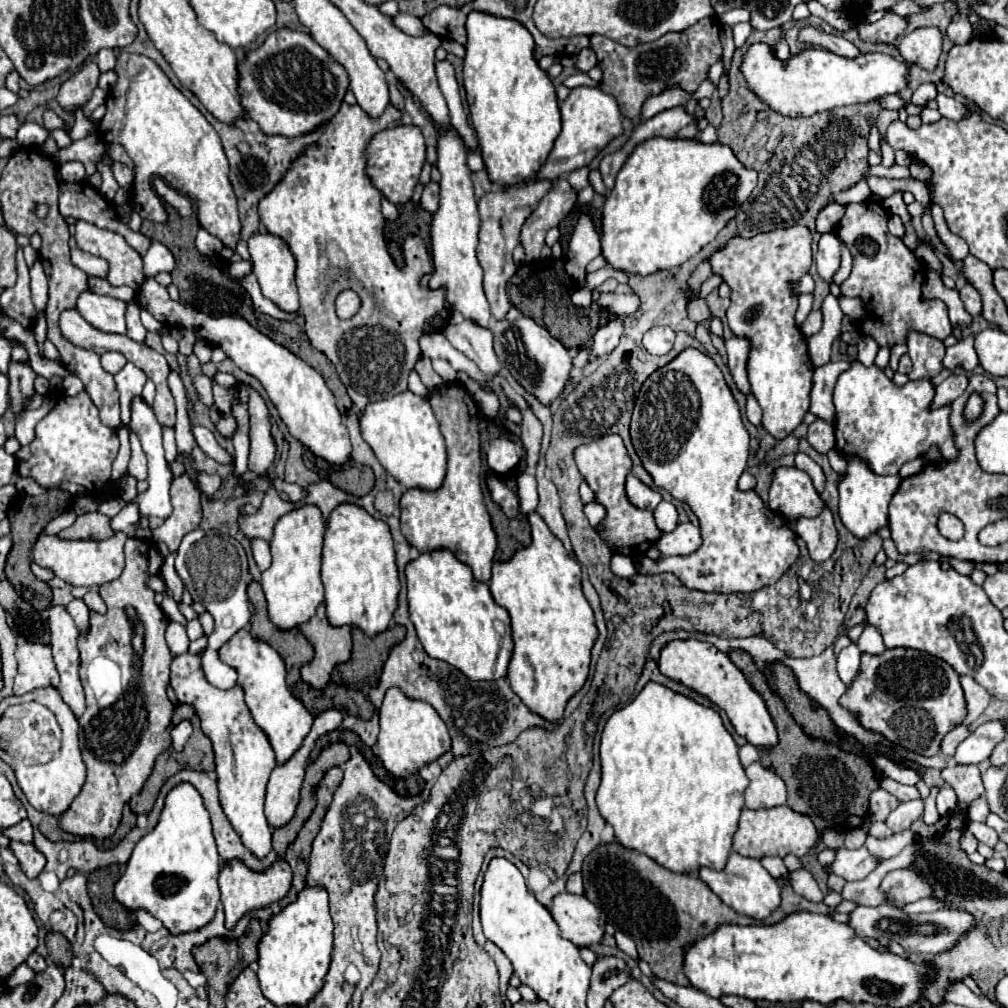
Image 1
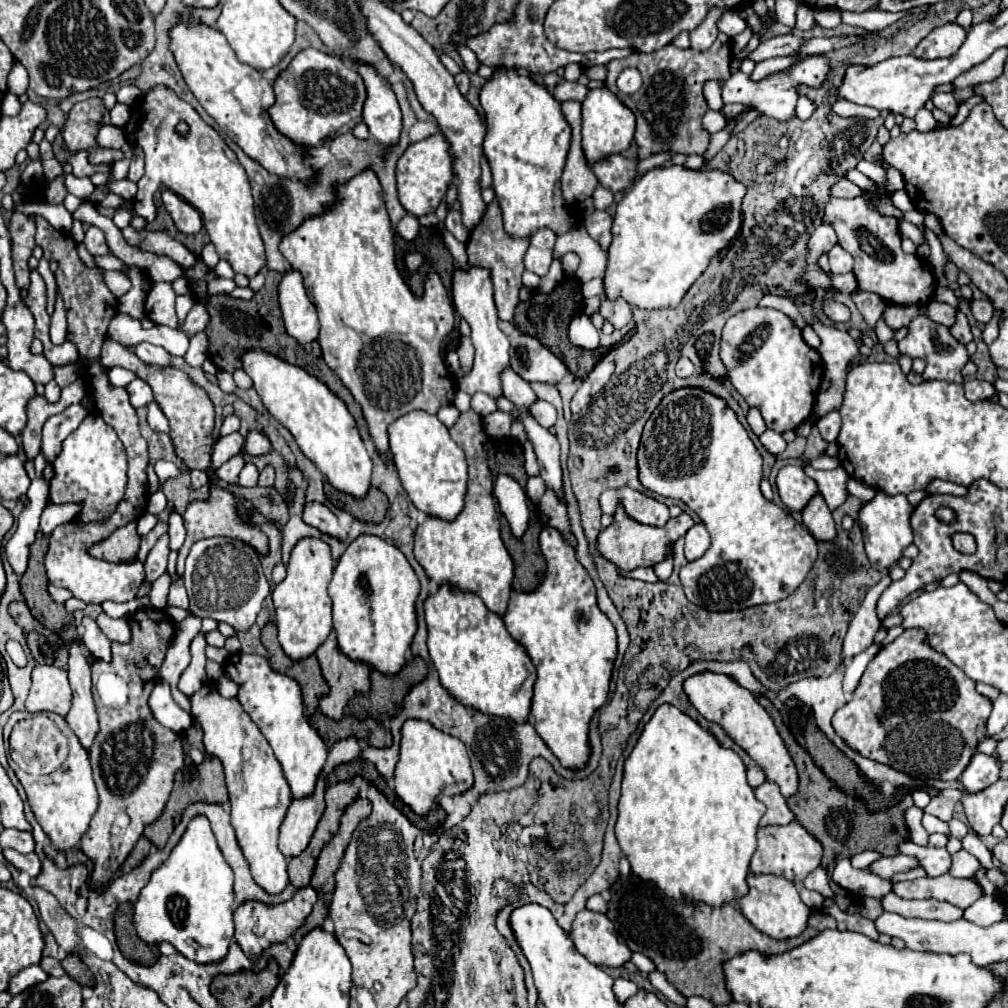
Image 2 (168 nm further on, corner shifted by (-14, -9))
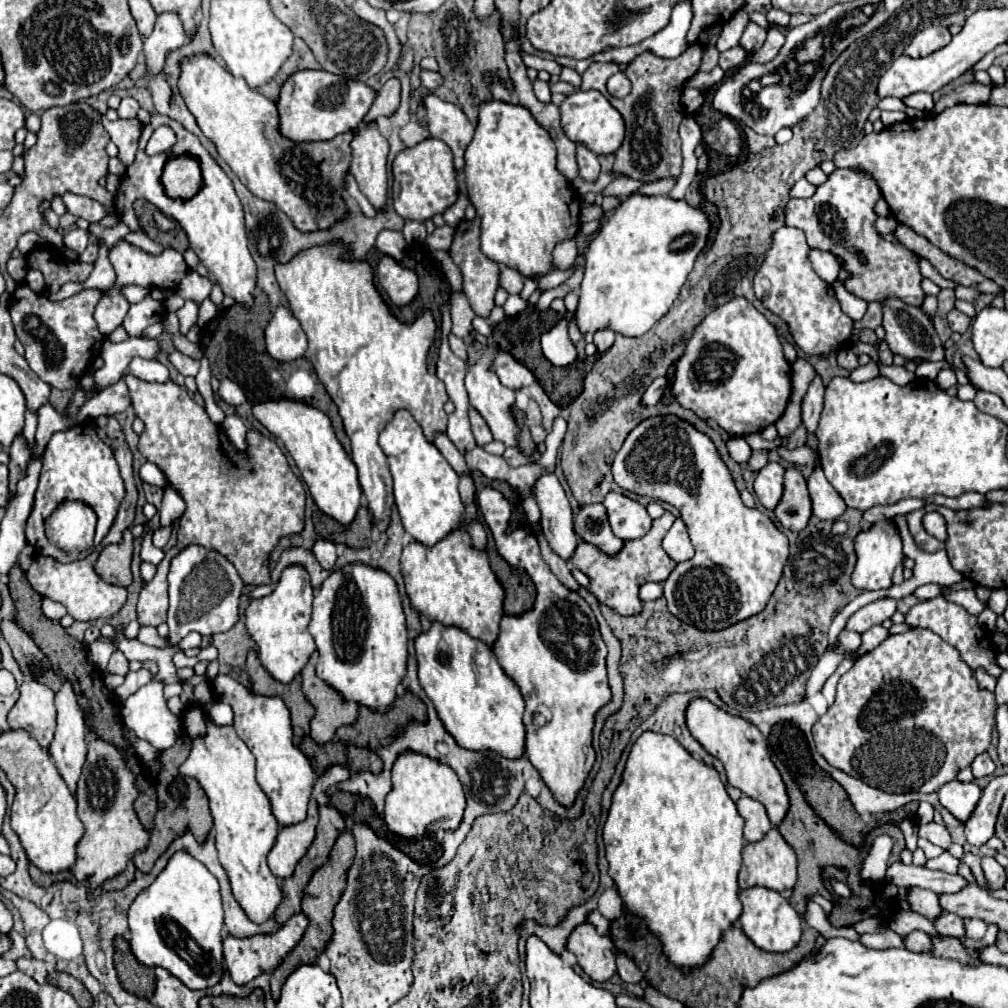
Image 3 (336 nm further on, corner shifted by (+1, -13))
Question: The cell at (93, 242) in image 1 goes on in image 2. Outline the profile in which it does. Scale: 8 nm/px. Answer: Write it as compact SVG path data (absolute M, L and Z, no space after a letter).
M91 226L87 232L85 232L85 240L83 244L87 246L87 250L93 254L93 256L103 256L103 254L109 254L109 248L107 248L107 242L105 242L105 236L99 228Z

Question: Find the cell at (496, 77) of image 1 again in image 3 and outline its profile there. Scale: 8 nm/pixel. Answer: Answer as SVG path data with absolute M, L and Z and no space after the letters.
M486 100L478 108L478 126L466 148L466 192L482 220L480 248L498 264L512 266L524 276L542 276L552 270L552 248L564 238L576 236L580 230L580 202L574 188L556 170L556 144L546 128L542 128L532 112L522 104L502 100Z

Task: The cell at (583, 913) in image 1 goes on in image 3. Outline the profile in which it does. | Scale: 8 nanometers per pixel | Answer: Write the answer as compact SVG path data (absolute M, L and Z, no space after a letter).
M588 922L578 924L568 936L566 948L576 956L582 970L596 982L608 980L616 972L616 946L610 936L598 934Z

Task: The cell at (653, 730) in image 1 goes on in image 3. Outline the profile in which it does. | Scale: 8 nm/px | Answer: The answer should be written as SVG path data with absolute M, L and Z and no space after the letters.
M648 730L632 744L602 834L610 864L608 874L624 904L646 920L648 928L664 942L664 952L670 962L682 970L702 966L722 932L732 926L742 912L736 882L742 864L740 852L746 844L742 828L744 818L728 796L716 768L692 758L676 738L666 734Z

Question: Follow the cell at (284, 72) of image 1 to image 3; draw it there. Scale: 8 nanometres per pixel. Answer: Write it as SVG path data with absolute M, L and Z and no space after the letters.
M298 70L280 88L276 102L280 114L280 134L294 142L314 142L332 140L334 136L354 130L362 124L366 112L370 110L376 92L364 82L334 76L326 70Z

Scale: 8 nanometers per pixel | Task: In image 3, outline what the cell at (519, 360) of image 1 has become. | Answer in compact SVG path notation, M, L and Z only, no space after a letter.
M498 350L496 352L496 360L494 360L494 370L500 378L500 382L512 390L530 386L536 382L536 376L522 364L518 362L512 354Z

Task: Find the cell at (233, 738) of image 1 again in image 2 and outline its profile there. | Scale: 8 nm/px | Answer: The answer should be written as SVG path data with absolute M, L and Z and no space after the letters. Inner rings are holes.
M203 684L191 696L191 716L203 728L205 754L221 760L225 770L225 784L229 788L231 824L239 848L249 862L253 880L267 890L267 894L281 894L289 884L287 858L277 848L279 826L291 804L291 790L283 778L283 770L263 738L261 730L241 708L239 700L227 700L217 692L215 684ZM239 756L243 762L239 762Z

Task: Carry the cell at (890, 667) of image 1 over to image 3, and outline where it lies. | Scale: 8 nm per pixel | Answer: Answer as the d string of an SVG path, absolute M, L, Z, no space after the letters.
M916 630L888 636L878 648L860 656L840 678L834 704L814 724L812 734L818 752L830 766L852 774L884 792L936 792L954 780L960 770L986 752L994 728L994 694L976 690L972 670L960 662L956 648L932 630Z

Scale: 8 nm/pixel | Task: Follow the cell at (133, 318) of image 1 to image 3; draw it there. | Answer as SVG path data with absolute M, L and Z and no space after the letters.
M134 358L128 366L128 370L142 380L148 382L166 382L168 380L168 368L160 364L158 360L146 360L146 358Z

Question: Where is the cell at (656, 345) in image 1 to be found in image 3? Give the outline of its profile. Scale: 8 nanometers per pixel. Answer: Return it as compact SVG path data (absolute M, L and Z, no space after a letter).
M666 376L656 378L656 380L648 386L648 390L644 392L644 406L652 406L652 404L660 402L660 398L664 396L666 386L668 386L668 378L666 378Z

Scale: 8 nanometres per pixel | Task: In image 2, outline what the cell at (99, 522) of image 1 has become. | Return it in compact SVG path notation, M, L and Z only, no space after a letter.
M129 522L119 528L107 540L95 544L89 554L105 562L133 562L137 558L141 536L137 534L137 522Z

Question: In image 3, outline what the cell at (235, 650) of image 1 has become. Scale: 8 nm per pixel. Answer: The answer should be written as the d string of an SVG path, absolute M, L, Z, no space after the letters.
M218 674L210 688L214 696L234 710L234 730L246 742L250 752L256 758L256 780L266 792L272 802L272 812L280 826L290 826L302 822L306 818L308 800L312 792L312 782L318 774L312 770L310 760L304 752L294 746L292 742L292 728L290 728L290 712L280 696L262 696L256 694L252 688L240 684L228 674Z

